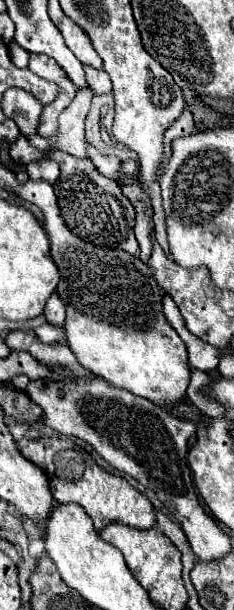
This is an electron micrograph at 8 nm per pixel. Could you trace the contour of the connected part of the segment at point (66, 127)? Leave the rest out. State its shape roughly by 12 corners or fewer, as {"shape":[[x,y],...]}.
{"shape":[[93,90],[75,94],[59,116],[57,136],[29,138],[35,148],[87,158],[85,116]]}

